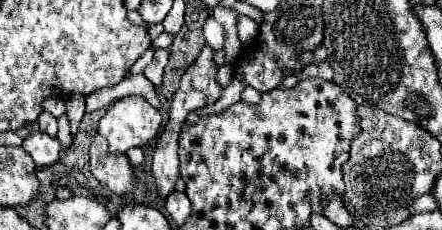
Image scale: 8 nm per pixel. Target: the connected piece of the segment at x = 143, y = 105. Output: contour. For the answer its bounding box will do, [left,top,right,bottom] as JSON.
[99,95,163,153]

